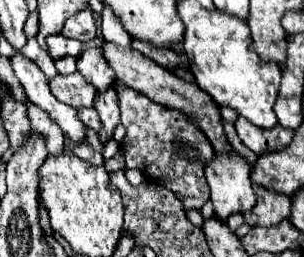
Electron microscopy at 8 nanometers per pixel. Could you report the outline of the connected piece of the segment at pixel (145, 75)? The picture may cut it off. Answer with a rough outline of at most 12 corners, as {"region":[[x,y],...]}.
{"region":[[104,41],[118,81],[188,113],[216,151],[230,149],[220,109],[198,85],[132,47]]}

